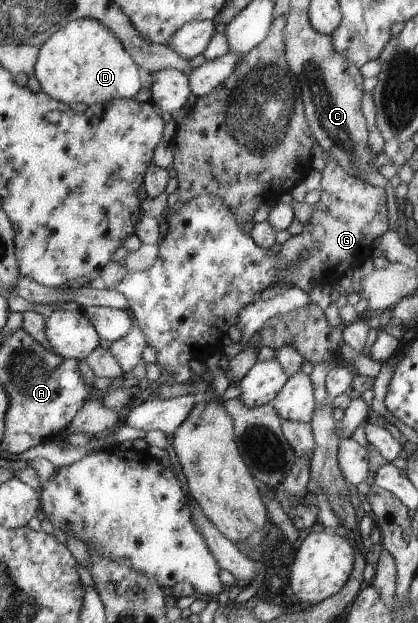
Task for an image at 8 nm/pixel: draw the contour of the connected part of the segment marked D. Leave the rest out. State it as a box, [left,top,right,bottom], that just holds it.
[34,18,142,106]

